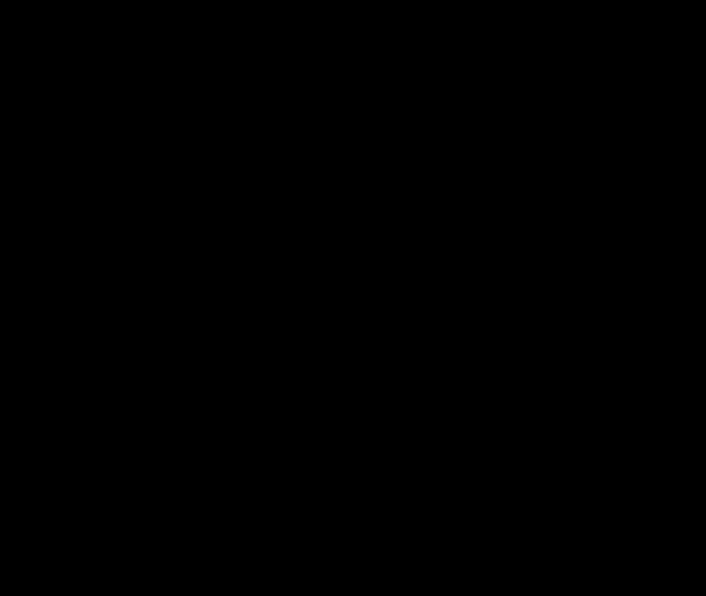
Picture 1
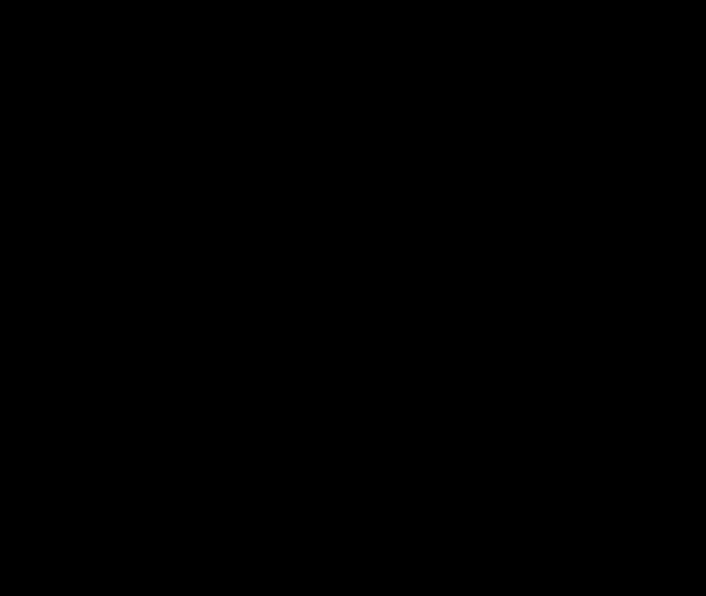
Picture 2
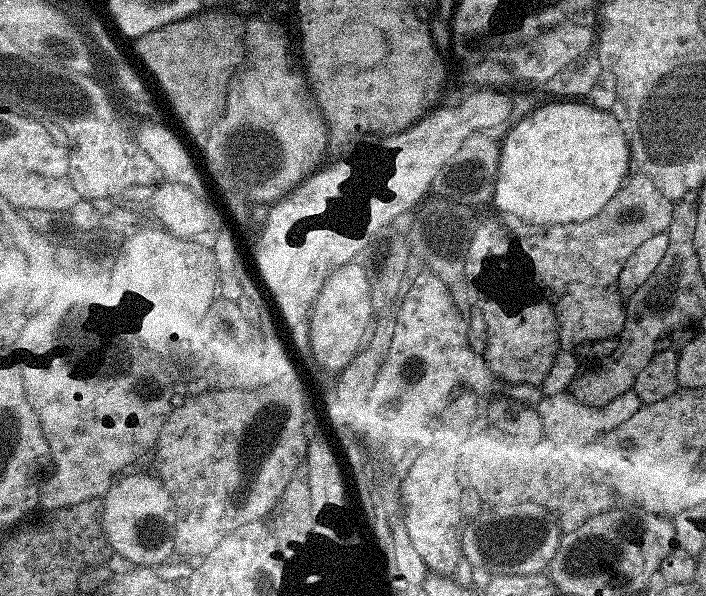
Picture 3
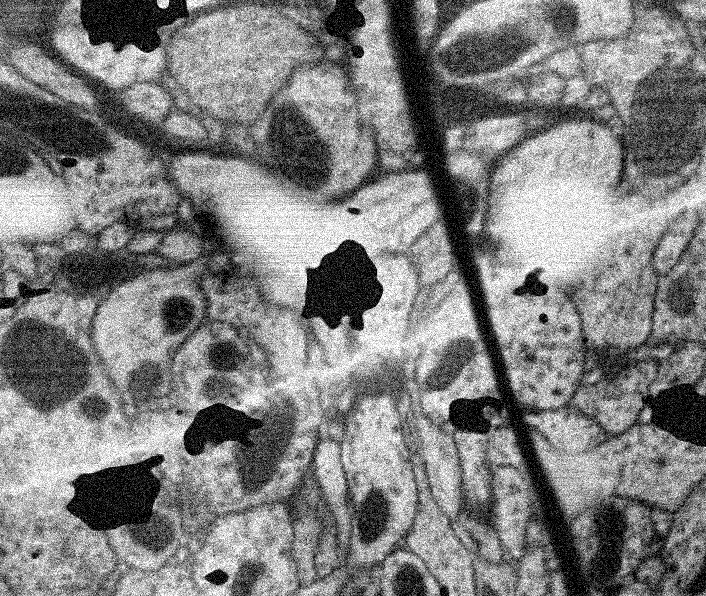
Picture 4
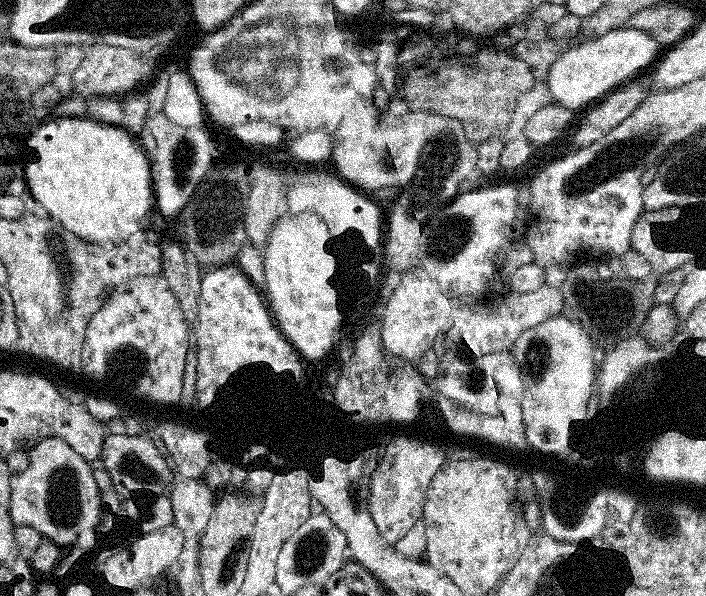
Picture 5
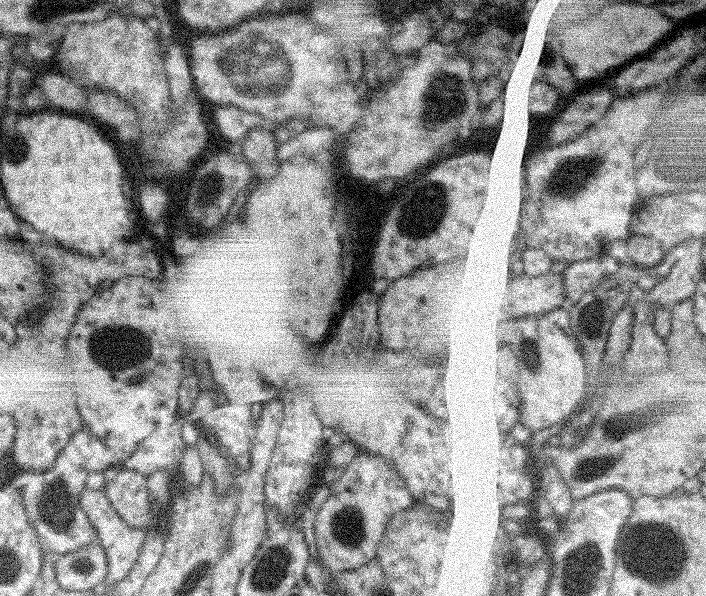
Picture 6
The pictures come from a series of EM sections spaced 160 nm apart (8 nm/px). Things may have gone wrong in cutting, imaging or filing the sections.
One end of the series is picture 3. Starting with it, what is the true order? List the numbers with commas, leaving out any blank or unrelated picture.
3, 4, 5, 6

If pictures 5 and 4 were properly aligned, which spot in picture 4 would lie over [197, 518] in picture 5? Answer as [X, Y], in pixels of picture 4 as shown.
[542, 550]

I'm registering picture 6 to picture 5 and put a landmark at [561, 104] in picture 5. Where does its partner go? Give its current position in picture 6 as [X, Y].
[568, 76]

